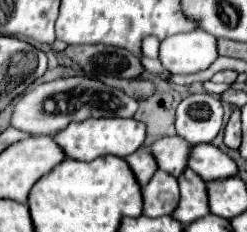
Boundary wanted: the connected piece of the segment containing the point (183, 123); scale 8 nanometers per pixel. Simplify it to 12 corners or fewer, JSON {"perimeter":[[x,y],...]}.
{"perimeter":[[188,95],[176,109],[176,133],[210,143],[224,123],[218,95]]}

